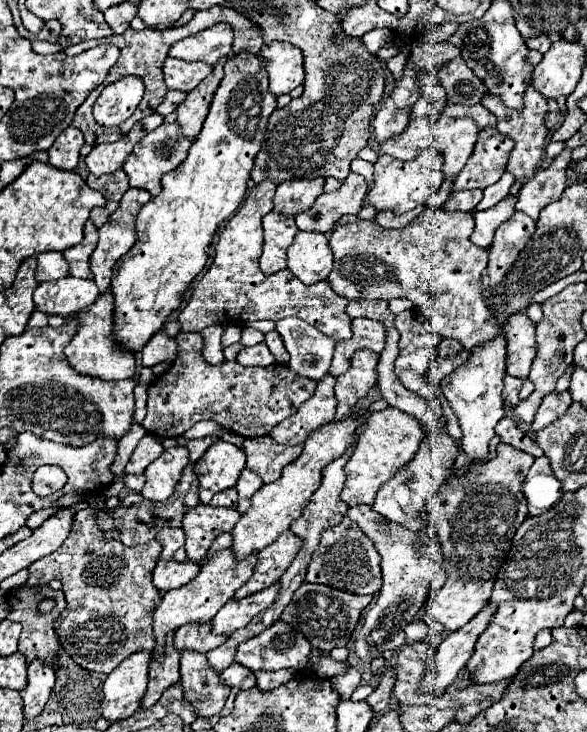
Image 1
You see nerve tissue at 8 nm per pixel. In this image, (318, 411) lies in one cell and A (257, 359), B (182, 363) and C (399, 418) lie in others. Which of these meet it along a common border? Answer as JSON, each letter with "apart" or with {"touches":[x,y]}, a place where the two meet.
{"A":"apart","B":{"touches":[296,410]},"C":"apart"}

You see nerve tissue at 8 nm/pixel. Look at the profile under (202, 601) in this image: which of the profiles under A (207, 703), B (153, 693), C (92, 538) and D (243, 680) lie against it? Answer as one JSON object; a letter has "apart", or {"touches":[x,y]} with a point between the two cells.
{"A":"apart","B":{"touches":[164,648]},"C":{"touches":[151,622]},"D":"apart"}

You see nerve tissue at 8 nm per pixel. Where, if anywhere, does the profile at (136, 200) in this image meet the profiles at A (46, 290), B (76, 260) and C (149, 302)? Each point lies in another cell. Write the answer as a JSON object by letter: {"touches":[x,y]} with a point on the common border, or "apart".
{"A":{"touches":[96,285]},"B":{"touches":[91,253]},"C":{"touches":[132,246]}}

